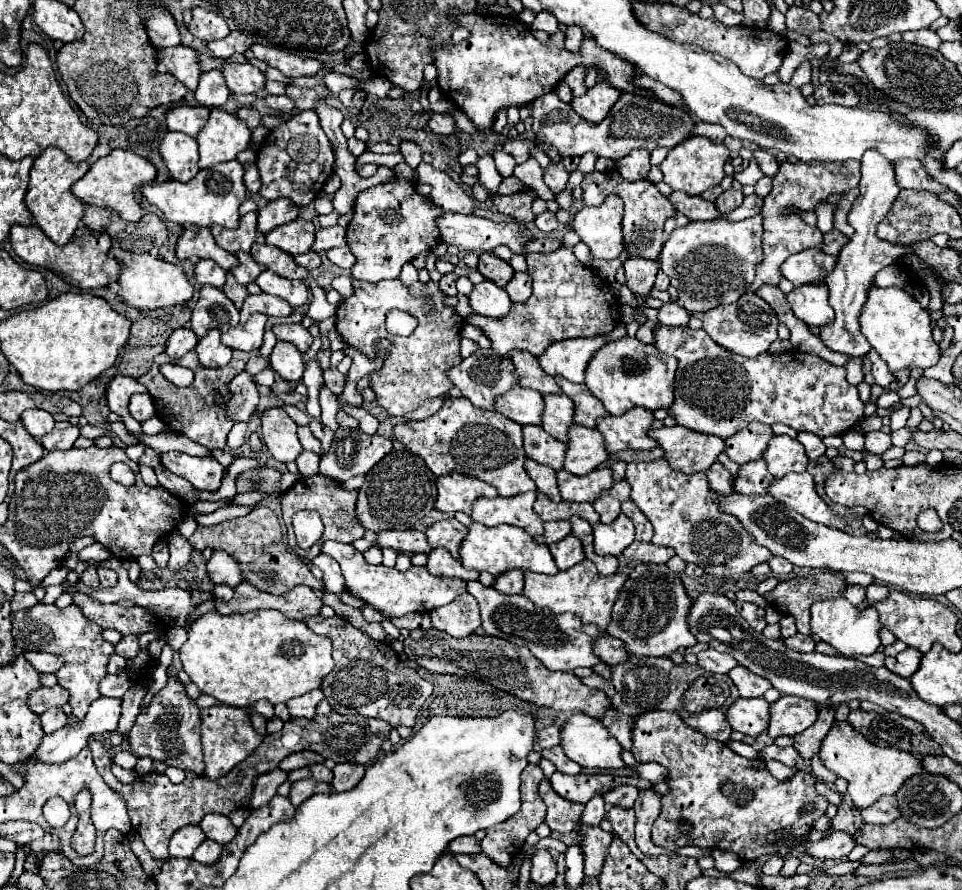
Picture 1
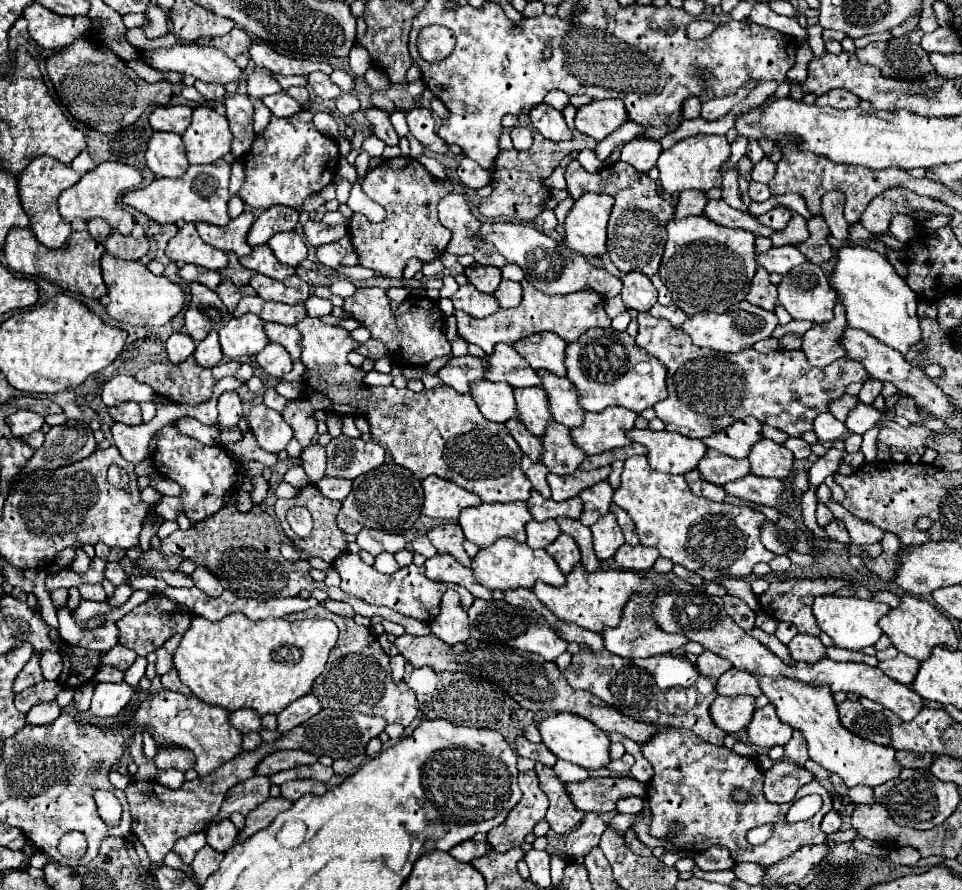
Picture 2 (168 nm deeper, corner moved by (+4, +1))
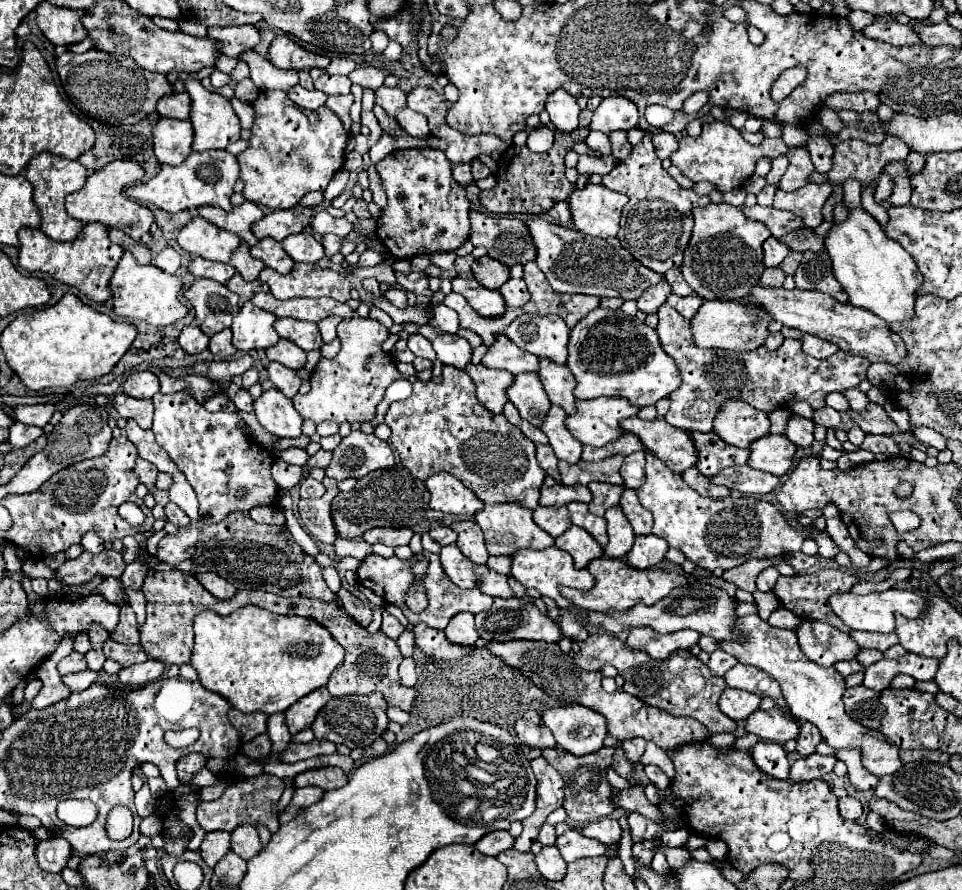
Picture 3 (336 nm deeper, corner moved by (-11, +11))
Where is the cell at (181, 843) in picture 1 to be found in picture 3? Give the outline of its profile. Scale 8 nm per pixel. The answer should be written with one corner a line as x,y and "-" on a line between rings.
210,831
206,833
202,845
200,845
200,855
206,861
206,865
214,867
220,857
230,849
230,833
226,831

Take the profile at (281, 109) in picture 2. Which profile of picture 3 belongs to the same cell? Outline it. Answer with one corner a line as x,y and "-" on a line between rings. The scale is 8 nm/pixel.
294,85
290,91
288,91
288,97
300,107
300,109
318,109
326,103
326,93
320,93
320,91
308,91
304,89
302,85

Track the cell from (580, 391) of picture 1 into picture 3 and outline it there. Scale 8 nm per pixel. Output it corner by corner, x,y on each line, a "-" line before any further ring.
540,359
538,375
552,403
560,405
568,415
576,413
576,397
574,397
576,379
572,371
566,365
556,365
550,359

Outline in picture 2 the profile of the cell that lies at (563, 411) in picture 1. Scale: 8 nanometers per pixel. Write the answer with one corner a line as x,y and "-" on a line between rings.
525,387
525,389
513,389
513,395
519,421
527,427
529,433
541,437
545,433
547,421
551,419
545,391
541,387

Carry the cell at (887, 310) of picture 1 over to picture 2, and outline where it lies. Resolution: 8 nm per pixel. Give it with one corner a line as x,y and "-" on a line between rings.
845,243
841,249
837,249
835,259
837,263
829,275
829,283
845,307
849,327
867,331
881,343
897,349
899,353
905,353
911,345
921,341
917,295
907,287
905,279
897,275
885,255
869,247

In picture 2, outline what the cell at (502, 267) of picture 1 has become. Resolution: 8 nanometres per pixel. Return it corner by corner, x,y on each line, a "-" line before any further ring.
473,263
465,269
465,277
471,285
475,285
481,293
493,293
501,283
501,271
497,267
483,267

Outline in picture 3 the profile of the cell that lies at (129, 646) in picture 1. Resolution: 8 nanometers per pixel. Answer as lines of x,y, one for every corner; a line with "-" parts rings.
108,639
102,647
104,655
108,659
118,661
122,667
130,667
134,663
144,663
148,659
146,651
142,649
142,645
124,645
124,643
116,643
112,639

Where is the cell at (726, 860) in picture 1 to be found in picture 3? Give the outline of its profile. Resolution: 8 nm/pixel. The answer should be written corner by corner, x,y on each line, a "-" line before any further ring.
710,839
708,843
706,843
706,851
710,853
710,857
714,857
714,859
726,859
726,855
728,855
728,847
726,847
726,843
724,841
720,841
720,839

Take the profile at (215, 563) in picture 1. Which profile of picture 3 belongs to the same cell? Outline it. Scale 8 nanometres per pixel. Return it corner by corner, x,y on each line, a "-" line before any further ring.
198,573
196,579
214,595
220,599
230,599
236,593
236,587
228,583
224,577
218,577
216,573

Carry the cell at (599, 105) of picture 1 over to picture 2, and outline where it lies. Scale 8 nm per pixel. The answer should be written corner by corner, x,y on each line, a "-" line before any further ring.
621,99
591,101
583,105
575,115
575,127
581,133
593,137
595,141
603,141
625,121
627,121
627,111

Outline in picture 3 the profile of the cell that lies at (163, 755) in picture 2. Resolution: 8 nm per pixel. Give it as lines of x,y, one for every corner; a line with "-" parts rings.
188,753
184,757
180,757
180,761
176,763
176,769
178,769
178,777
182,783
190,781
190,777
200,771
206,763
206,757
202,753

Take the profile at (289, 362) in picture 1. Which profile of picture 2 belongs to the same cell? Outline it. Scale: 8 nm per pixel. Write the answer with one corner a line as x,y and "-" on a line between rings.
269,343
263,351
259,351
255,355
255,361
265,373
269,373
273,377
281,377
281,375
289,373
293,367
293,361
291,361
289,353
285,351
285,347
281,347
277,343

